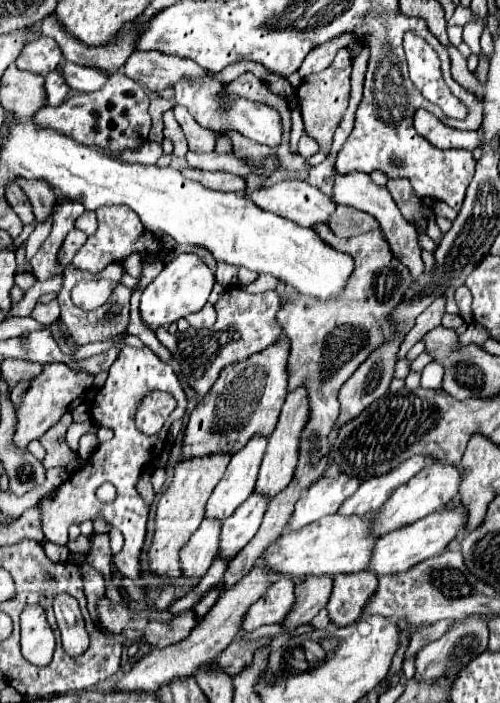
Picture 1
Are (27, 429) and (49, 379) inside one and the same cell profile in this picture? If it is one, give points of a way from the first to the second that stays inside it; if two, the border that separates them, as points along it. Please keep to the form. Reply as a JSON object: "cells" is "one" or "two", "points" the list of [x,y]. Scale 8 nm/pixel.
{"cells":"one","points":[[46,405]]}

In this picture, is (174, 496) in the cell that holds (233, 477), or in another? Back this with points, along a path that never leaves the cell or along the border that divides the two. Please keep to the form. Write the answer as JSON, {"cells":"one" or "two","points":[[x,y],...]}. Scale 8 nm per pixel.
{"cells":"two","points":[[203,519],[206,502],[212,495],[214,488],[218,485],[218,482],[222,479],[227,465],[230,463],[231,455]]}

